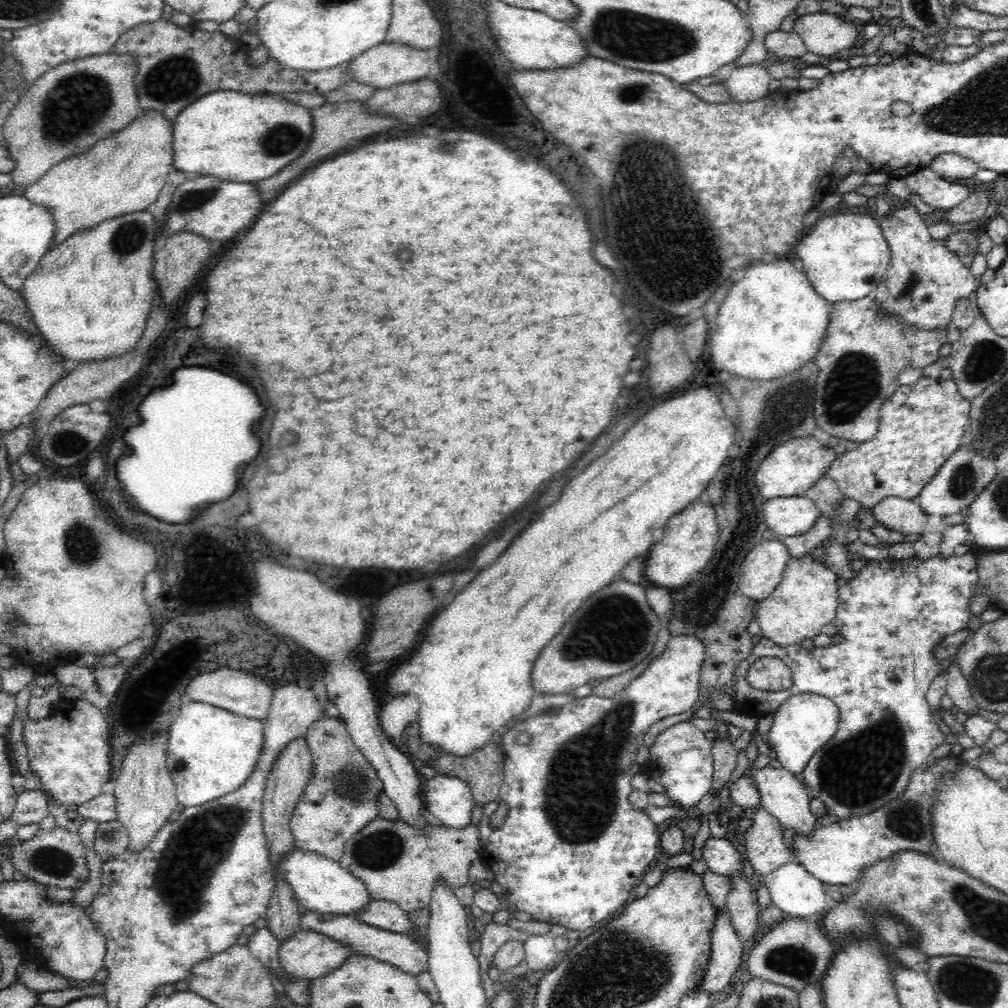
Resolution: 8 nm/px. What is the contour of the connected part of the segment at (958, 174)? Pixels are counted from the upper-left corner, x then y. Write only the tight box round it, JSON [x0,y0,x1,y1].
[927,153,981,181]

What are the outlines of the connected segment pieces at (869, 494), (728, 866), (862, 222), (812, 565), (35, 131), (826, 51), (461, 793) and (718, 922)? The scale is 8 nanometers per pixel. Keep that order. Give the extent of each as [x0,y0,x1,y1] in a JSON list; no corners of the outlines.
[[825,377,971,508],[701,836,744,876],[791,214,891,305],[755,556,838,648],[3,52,140,188],[790,11,858,57],[422,776,473,828],[701,907,743,993]]

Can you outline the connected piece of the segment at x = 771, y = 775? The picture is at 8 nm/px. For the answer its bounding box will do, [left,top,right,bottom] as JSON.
[743,764,817,835]

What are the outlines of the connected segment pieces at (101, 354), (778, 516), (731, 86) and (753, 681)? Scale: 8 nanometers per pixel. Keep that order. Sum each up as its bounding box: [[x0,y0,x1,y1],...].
[[20,210,158,365],[763,495,821,537],[722,63,773,103],[746,657,794,694]]

